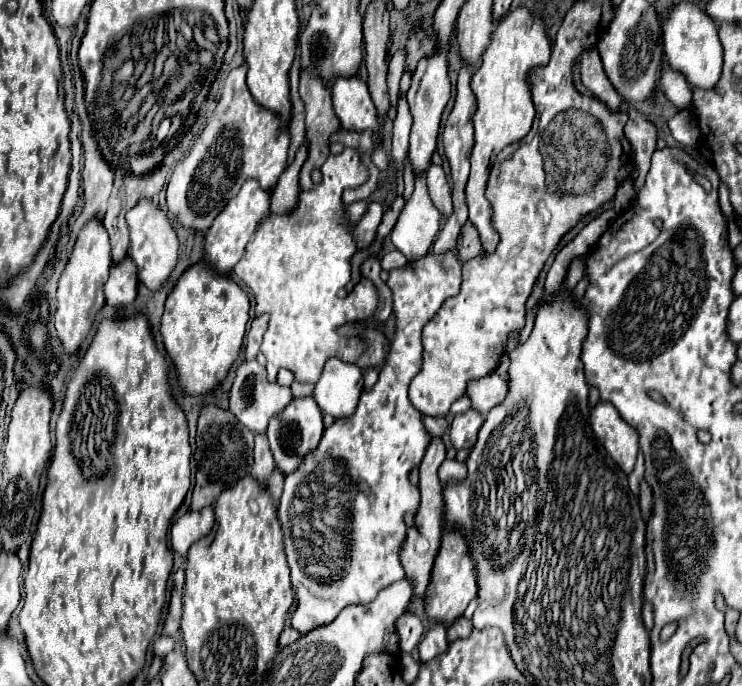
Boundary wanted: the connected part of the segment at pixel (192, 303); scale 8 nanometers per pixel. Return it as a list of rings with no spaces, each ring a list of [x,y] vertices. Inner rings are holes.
[[[203,261],[189,267],[179,277],[165,301],[161,335],[167,353],[175,363],[179,387],[187,395],[209,393],[227,377],[239,355],[247,321],[249,297],[231,277],[213,273]]]

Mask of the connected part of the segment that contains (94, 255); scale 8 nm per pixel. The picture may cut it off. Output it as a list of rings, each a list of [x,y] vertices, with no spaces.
[[[93,219],[89,221],[75,243],[75,249],[65,265],[65,271],[61,273],[59,279],[59,289],[57,289],[57,313],[55,313],[55,329],[57,337],[65,347],[65,353],[73,355],[77,353],[79,345],[87,337],[95,315],[99,309],[105,305],[105,295],[103,295],[103,285],[109,277],[111,269],[111,253],[109,253],[109,235],[103,227],[101,221]]]

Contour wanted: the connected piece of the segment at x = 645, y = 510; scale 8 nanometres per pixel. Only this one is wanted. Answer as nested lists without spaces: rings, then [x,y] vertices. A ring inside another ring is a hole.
[[[643,481],[643,483],[641,483],[641,493],[639,493],[639,503],[641,503],[641,513],[643,513],[643,517],[649,517],[649,515],[651,515],[651,499],[653,499],[651,487]]]

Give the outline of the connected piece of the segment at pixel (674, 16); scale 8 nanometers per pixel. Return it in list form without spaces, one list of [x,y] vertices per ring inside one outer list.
[[[677,3],[663,21],[663,47],[665,59],[673,71],[685,75],[687,83],[697,89],[713,87],[721,77],[723,47],[719,43],[717,23],[693,3]]]

